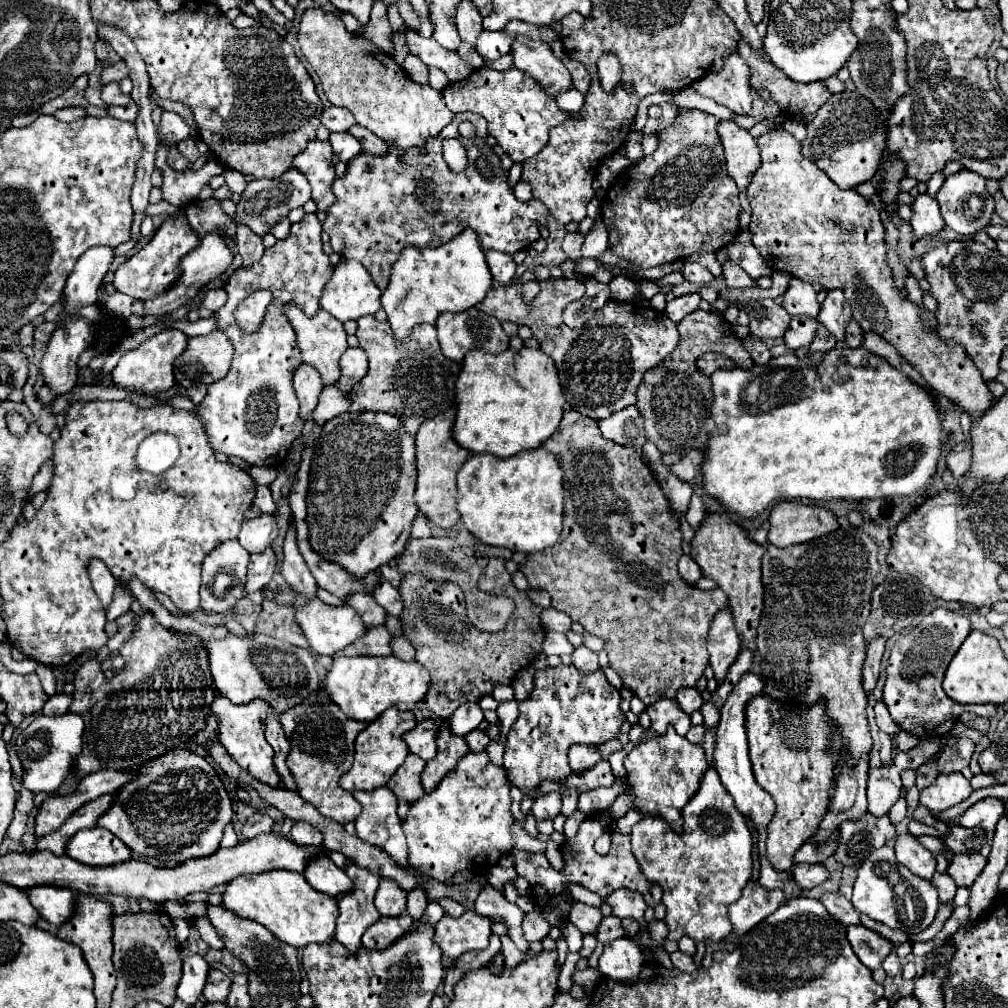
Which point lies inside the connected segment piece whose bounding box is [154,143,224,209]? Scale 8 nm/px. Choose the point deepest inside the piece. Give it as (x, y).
(178, 188)

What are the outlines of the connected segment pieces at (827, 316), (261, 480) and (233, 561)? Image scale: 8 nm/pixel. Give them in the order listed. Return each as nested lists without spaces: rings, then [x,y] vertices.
[[[842,289],[828,291],[816,321],[822,323],[836,337],[836,341],[844,343],[844,329],[850,323],[850,319],[852,319],[852,309],[848,299],[844,297],[844,291]]]
[[[252,467],[250,475],[256,481],[256,485],[270,485],[274,481],[274,477],[276,477],[276,469],[270,469],[270,467]]]
[[[224,541],[224,545],[216,547],[202,563],[202,585],[200,585],[200,607],[208,613],[228,613],[236,601],[244,597],[244,581],[246,581],[246,565],[250,553],[236,541]]]

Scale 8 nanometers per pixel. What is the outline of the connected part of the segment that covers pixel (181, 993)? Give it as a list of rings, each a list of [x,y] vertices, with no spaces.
[[[200,955],[184,957],[184,977],[180,979],[180,985],[178,985],[178,999],[182,999],[188,1007],[194,1007],[198,997],[202,995],[208,971],[210,967]]]

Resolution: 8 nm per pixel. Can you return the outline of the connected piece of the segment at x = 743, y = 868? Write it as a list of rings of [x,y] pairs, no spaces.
[[[712,765],[702,773],[700,789],[686,805],[686,823],[682,833],[674,833],[670,825],[660,815],[646,815],[632,827],[632,853],[640,863],[642,873],[648,881],[658,883],[664,889],[662,903],[666,905],[666,925],[670,929],[668,939],[678,941],[688,935],[694,941],[720,941],[732,931],[732,923],[728,919],[728,907],[736,903],[742,895],[742,889],[752,879],[752,833],[746,827],[744,817],[740,817],[734,801],[724,787],[720,785],[716,769]]]

